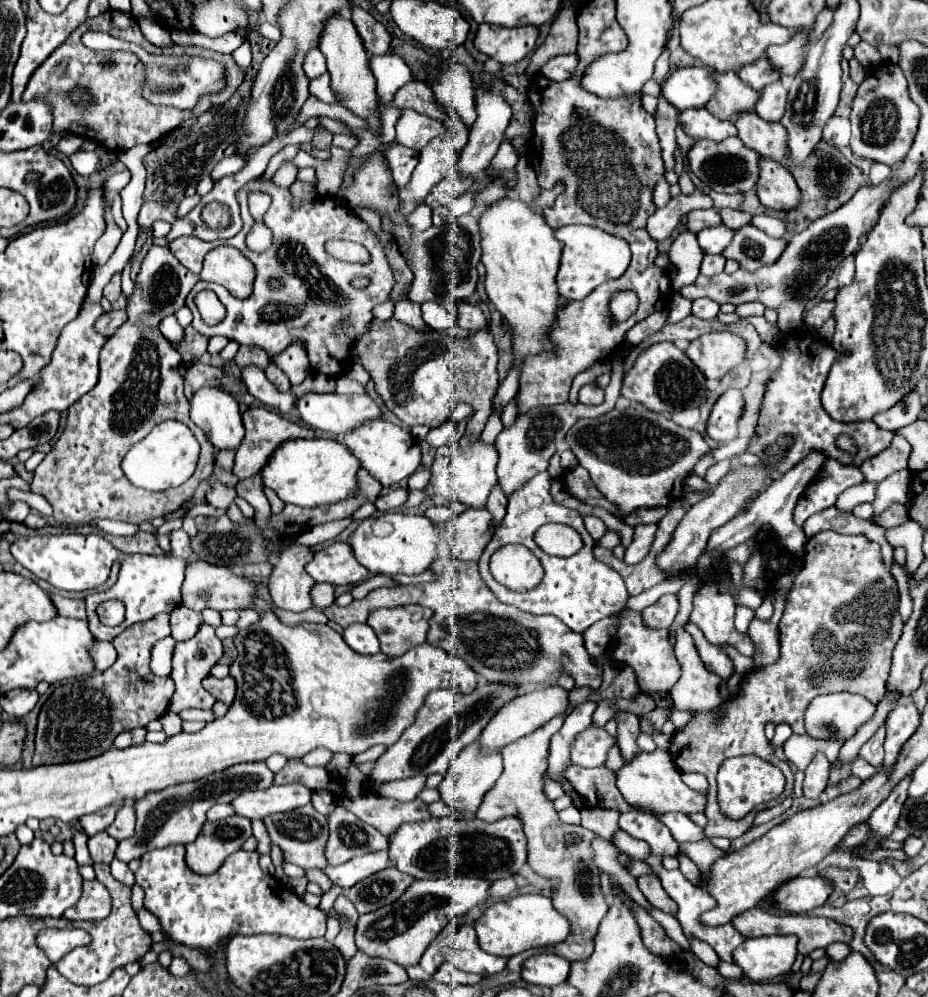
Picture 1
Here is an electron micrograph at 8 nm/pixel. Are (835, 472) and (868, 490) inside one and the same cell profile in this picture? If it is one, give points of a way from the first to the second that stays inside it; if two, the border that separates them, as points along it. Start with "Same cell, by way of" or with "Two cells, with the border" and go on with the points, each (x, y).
Two cells, with the border (835, 506), (836, 499), (838, 499), (840, 493), (843, 493), (846, 489), (852, 488), (854, 485), (864, 484), (866, 481)

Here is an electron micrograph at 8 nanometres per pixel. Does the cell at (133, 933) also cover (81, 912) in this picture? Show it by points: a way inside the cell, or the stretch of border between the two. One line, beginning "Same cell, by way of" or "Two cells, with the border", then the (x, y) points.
Two cells, with the border (74, 923), (101, 921), (110, 914), (110, 893), (108, 893), (104, 884), (95, 878)

